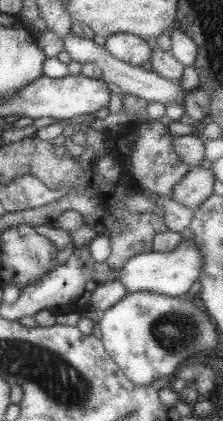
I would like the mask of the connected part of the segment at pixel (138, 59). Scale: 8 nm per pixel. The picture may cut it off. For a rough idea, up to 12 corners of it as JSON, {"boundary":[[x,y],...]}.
{"boundary":[[132,34],[108,36],[114,58],[138,67],[148,63],[152,42]]}

